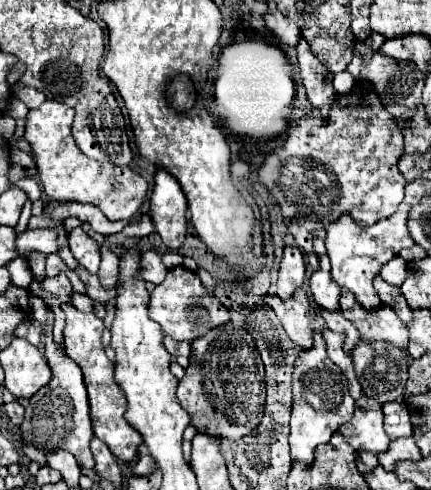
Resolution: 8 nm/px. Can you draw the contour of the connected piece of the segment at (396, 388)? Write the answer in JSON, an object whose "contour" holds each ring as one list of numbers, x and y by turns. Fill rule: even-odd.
{"contour":[[359,342,355,346,355,350,351,352,351,358,355,364,357,380,365,392,365,396,377,400,379,404,387,404,387,402,403,398,409,360,399,348,377,348,377,342,371,342,371,344]]}

